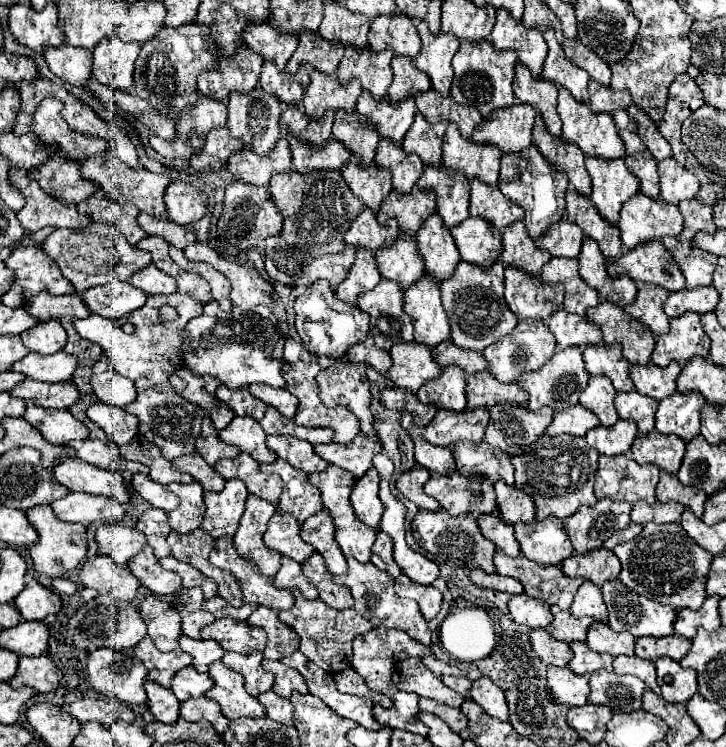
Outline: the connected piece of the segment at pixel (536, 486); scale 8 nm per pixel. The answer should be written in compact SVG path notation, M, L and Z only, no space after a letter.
M545 433L537 439L537 443L529 447L529 451L525 451L523 455L515 455L511 459L515 467L515 485L535 499L537 519L545 519L549 515L567 519L575 511L579 511L581 505L595 505L597 501L593 493L597 457L599 453L587 447L585 437L551 437Z

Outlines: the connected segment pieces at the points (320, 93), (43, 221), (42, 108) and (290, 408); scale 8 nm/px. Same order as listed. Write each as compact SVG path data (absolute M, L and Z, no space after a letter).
M321 71L309 73L311 83L307 87L307 95L303 97L305 114L312 119L319 119L328 110L332 109L353 111L357 99L363 91L359 83L349 83L349 87L339 87L339 79L335 75L323 75Z
M13 167L9 171L11 183L23 193L25 207L17 213L25 231L37 231L41 227L87 227L91 223L91 215L83 215L77 211L73 203L59 203L59 199L51 199L39 183L29 177L29 171L19 171Z
M49 97L43 99L33 113L33 131L47 143L53 143L57 151L65 151L69 159L81 161L83 157L89 159L99 151L107 149L103 139L95 139L95 135L77 135L67 127L61 117L63 103Z
M253 383L253 385L249 385L247 387L257 399L261 399L261 401L265 401L267 405L271 405L271 407L275 407L281 415L285 415L285 417L289 417L289 419L293 419L295 417L295 411L297 411L297 399L295 399L295 395L291 395L289 391L285 391L285 389L273 389L273 387L267 387L267 385L263 385L263 383Z

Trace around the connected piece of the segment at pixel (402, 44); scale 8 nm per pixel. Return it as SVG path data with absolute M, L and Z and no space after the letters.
M379 15L371 21L369 45L373 53L391 49L395 55L407 55L415 59L421 49L421 39L413 19L407 19L405 15Z

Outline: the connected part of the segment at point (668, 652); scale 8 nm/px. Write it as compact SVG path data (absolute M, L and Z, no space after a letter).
M673 633L667 637L639 637L635 645L635 655L649 661L657 661L659 657L671 657L675 661L681 661L689 649L691 639L683 639Z

